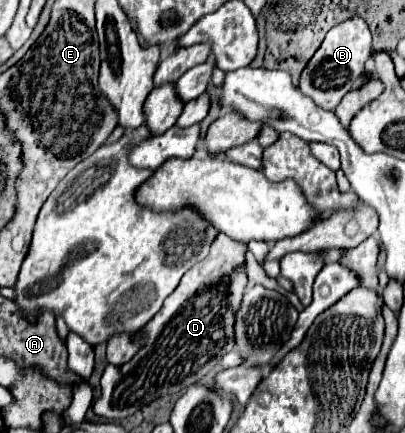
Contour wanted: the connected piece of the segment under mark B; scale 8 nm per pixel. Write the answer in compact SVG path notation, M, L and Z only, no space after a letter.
M354 16L338 26L334 26L322 46L316 50L314 58L308 62L308 66L304 68L302 76L300 76L300 90L310 96L318 106L322 106L324 110L334 110L338 106L338 102L352 90L354 80L364 72L364 62L370 58L370 30L366 26L366 22L360 16Z

